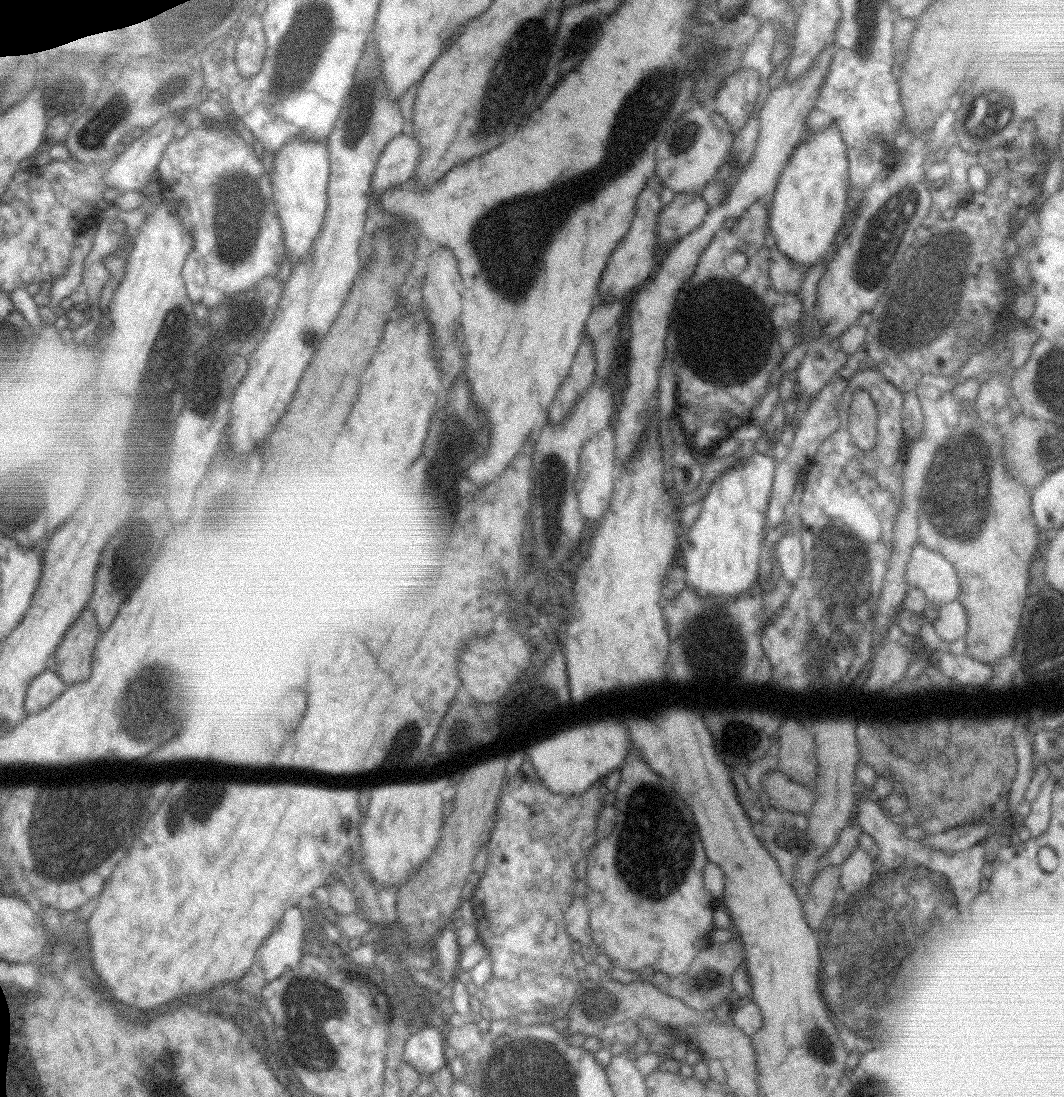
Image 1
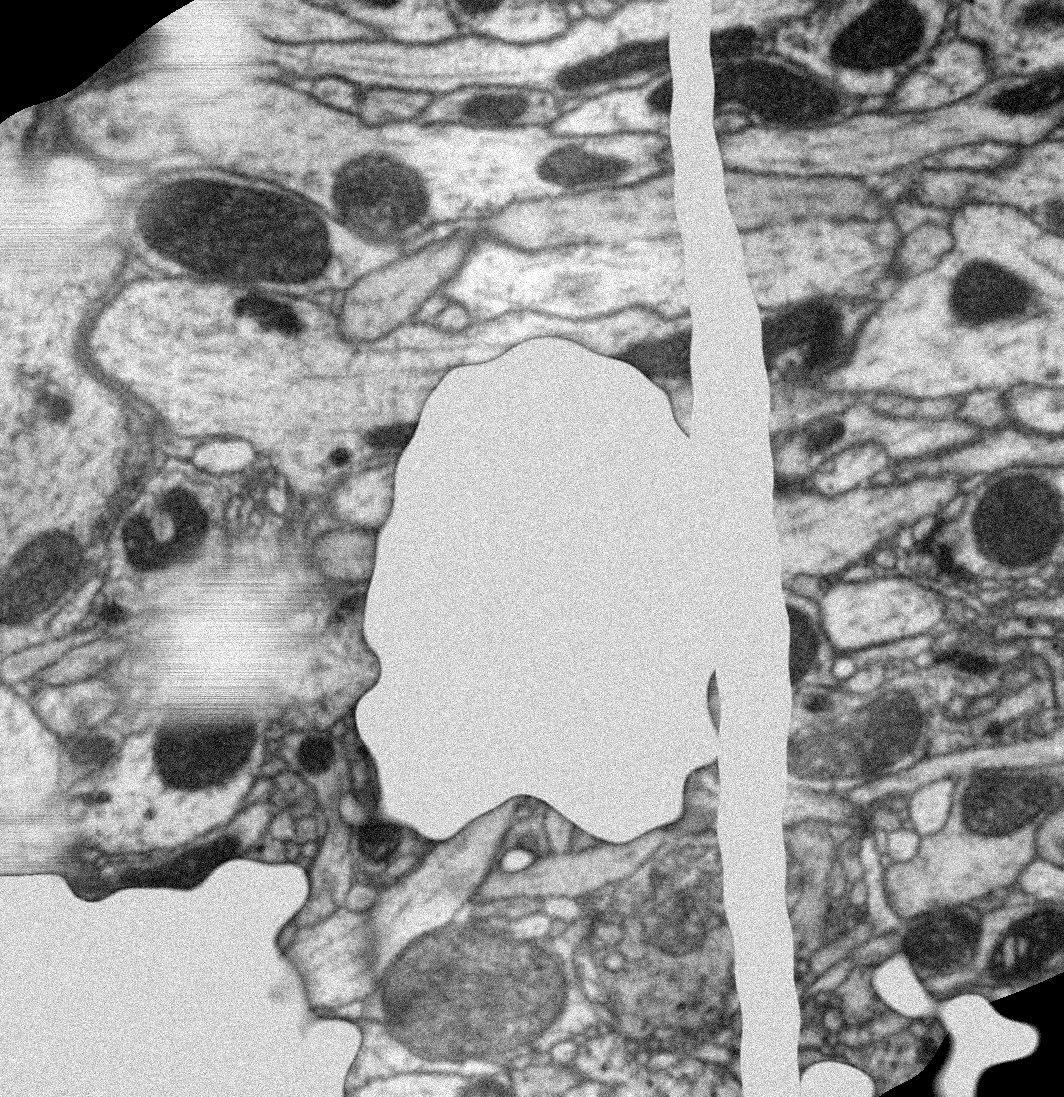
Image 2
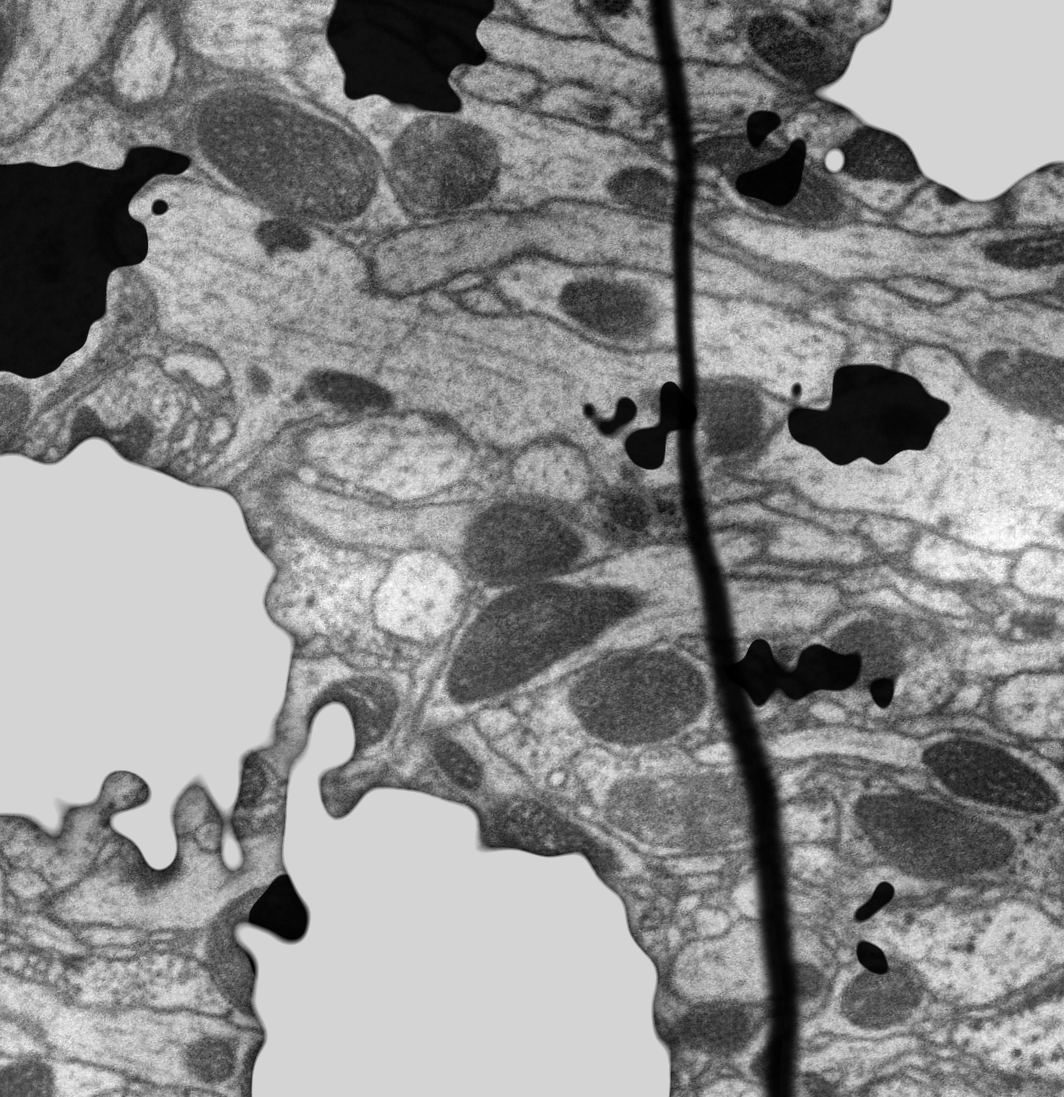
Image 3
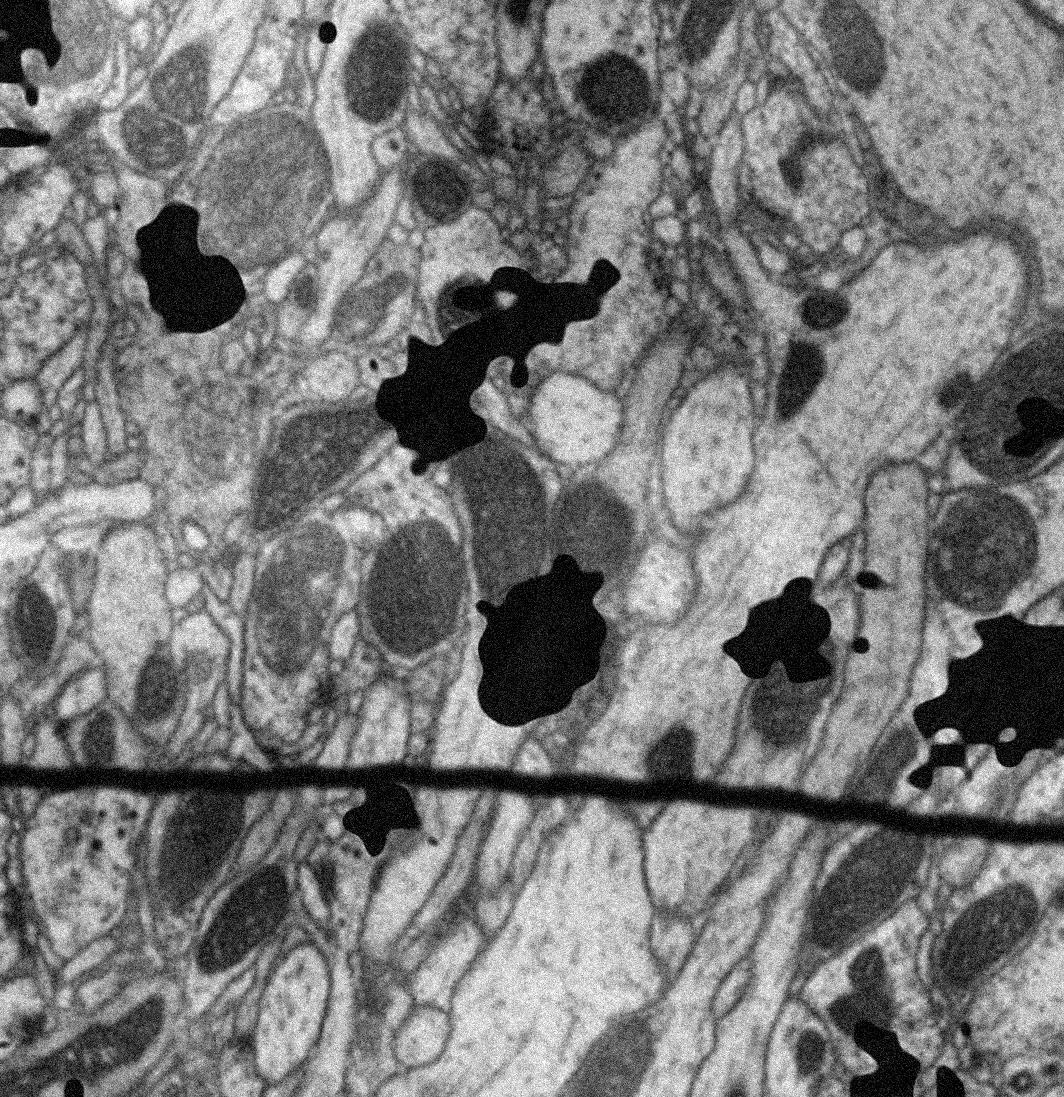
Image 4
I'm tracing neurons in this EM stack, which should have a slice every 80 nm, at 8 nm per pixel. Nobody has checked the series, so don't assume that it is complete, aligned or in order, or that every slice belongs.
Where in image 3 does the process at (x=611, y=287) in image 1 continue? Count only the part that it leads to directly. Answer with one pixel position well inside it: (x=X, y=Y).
(x=936, y=555)

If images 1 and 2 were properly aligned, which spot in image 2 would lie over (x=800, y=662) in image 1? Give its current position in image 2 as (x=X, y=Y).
(x=803, y=731)

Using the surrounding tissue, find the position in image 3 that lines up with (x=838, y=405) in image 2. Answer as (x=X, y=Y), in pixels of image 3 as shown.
(x=717, y=492)

